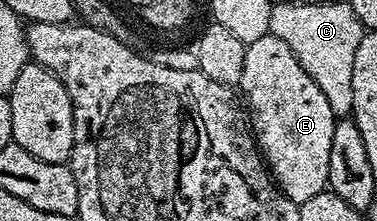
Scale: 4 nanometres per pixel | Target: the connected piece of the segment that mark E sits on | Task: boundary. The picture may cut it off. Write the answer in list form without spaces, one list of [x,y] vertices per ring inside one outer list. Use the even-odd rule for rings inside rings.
[[[268,34],[246,46],[239,91],[247,104],[247,115],[261,158],[281,192],[292,203],[300,205],[311,201],[315,193],[326,190],[331,133],[335,133],[337,119],[331,105],[327,105],[327,97],[323,97],[323,89],[319,89],[307,69],[299,65],[287,41],[279,41],[279,37]]]

